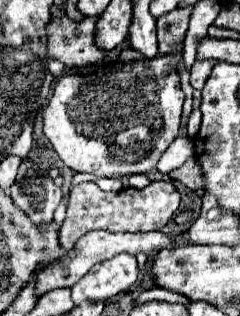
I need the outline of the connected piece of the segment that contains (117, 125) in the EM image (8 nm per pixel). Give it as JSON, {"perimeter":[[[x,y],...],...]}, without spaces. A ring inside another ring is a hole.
{"perimeter":[[[123,49],[115,63],[87,75],[67,73],[55,83],[53,97],[43,111],[43,131],[61,161],[73,171],[93,173],[95,177],[149,173],[157,167],[161,155],[179,133],[181,107],[183,91],[179,85],[179,75],[169,67],[167,59],[159,55],[149,65],[145,65],[145,59],[141,63],[141,53]]]}

